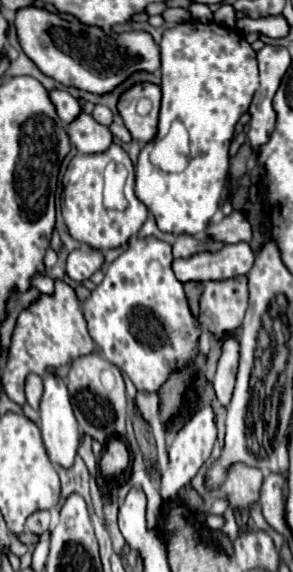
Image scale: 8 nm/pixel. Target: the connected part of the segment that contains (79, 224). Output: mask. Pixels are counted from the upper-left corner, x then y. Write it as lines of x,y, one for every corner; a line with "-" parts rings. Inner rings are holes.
112,144
108,150
98,152
98,154
76,154
72,162
68,164
68,170
62,180
62,194
60,194
60,210
64,224
70,232
70,236
78,242
88,244
90,248
98,250
108,250
108,248
118,248
134,236
142,224
146,222
148,208
134,196
134,166
128,158
128,154
122,150
122,146
-
110,162
120,162
128,166
128,180
126,180
126,198
128,198
128,208
126,210
108,210
102,204
102,184
104,184
104,170

